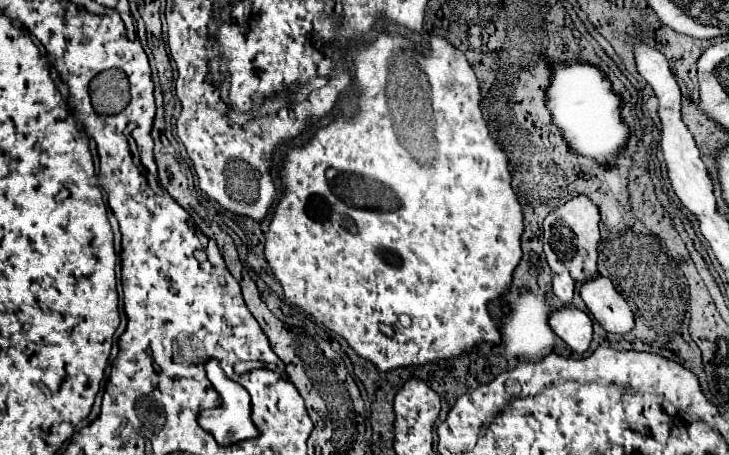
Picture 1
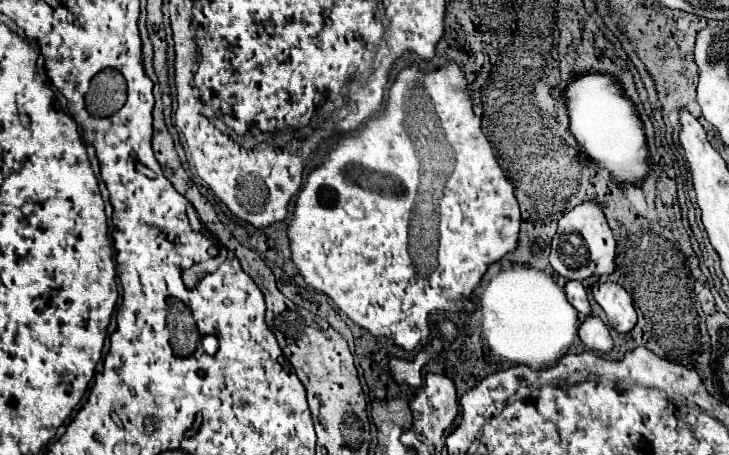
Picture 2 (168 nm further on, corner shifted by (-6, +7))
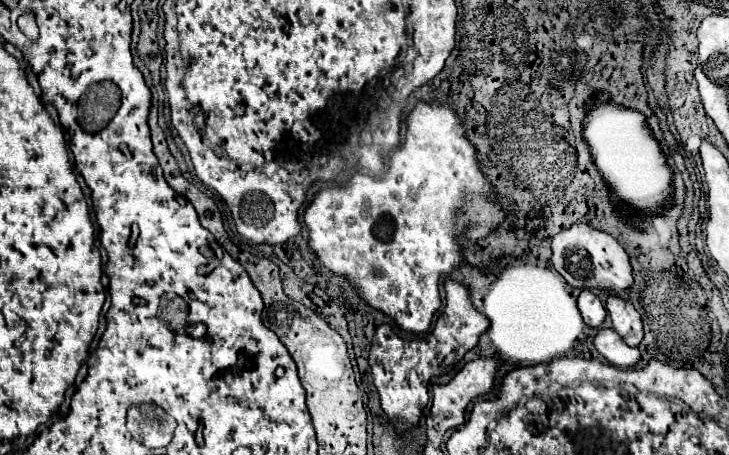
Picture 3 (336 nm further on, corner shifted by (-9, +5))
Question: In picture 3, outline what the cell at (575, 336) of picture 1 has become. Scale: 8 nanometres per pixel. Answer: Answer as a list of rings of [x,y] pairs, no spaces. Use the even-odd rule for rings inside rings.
[[[600,329],[594,337],[594,347],[616,367],[634,367],[642,359],[640,349],[628,347],[614,329]]]

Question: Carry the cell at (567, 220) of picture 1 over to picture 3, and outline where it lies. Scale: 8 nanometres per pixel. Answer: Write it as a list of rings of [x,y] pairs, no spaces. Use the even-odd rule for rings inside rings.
[[[576,223],[564,231],[560,231],[552,241],[552,265],[554,269],[572,285],[580,289],[606,289],[606,291],[622,291],[634,285],[632,267],[628,261],[628,253],[622,245],[604,231],[598,231],[586,223]]]

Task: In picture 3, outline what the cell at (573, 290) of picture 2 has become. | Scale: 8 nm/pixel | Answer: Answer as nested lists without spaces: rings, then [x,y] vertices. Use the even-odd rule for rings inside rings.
[[[584,289],[578,297],[578,309],[582,313],[582,319],[588,327],[600,327],[604,317],[606,317],[606,309],[602,305],[602,301],[588,289]]]

